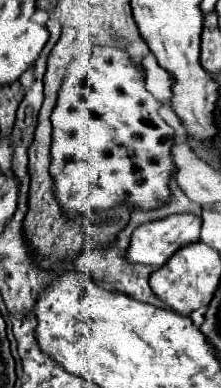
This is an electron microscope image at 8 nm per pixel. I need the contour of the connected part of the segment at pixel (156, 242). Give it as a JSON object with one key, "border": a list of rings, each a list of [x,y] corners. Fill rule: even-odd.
{"border":[[[175,214],[175,216],[167,216],[161,220],[141,224],[131,234],[131,242],[129,242],[125,260],[129,264],[147,264],[153,268],[161,268],[181,246],[197,242],[199,230],[201,230],[201,218],[195,214]]]}

